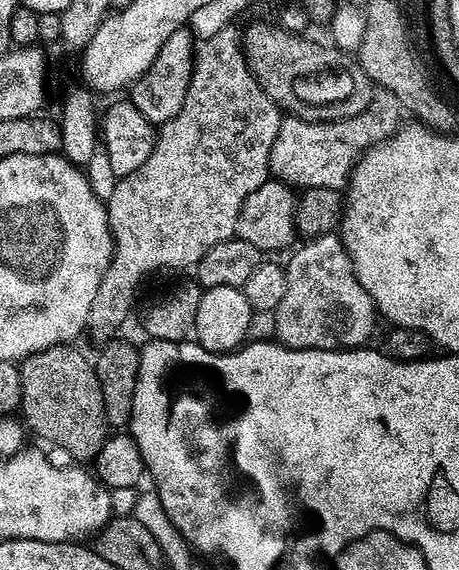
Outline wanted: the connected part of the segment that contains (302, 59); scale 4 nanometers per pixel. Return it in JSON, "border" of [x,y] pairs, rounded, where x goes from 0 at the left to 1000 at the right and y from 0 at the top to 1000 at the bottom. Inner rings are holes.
{"border":[[[601,39],[595,40],[551,40],[542,49],[532,49],[529,81],[547,128],[601,188],[632,204],[664,209],[671,216],[719,216],[773,205],[791,198],[800,184],[808,184],[817,151],[763,91],[743,89],[715,74],[688,75],[682,68],[662,68],[662,60],[623,54]]]}

